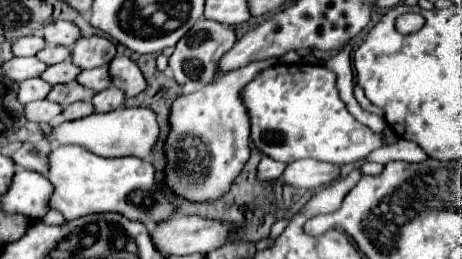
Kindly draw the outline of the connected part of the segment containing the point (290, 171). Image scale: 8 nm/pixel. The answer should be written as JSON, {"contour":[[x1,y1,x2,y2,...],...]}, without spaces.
{"contour":[[297,160,287,164,283,172,283,182,293,188,319,188,329,184,339,176,339,166,319,162,319,160]]}

